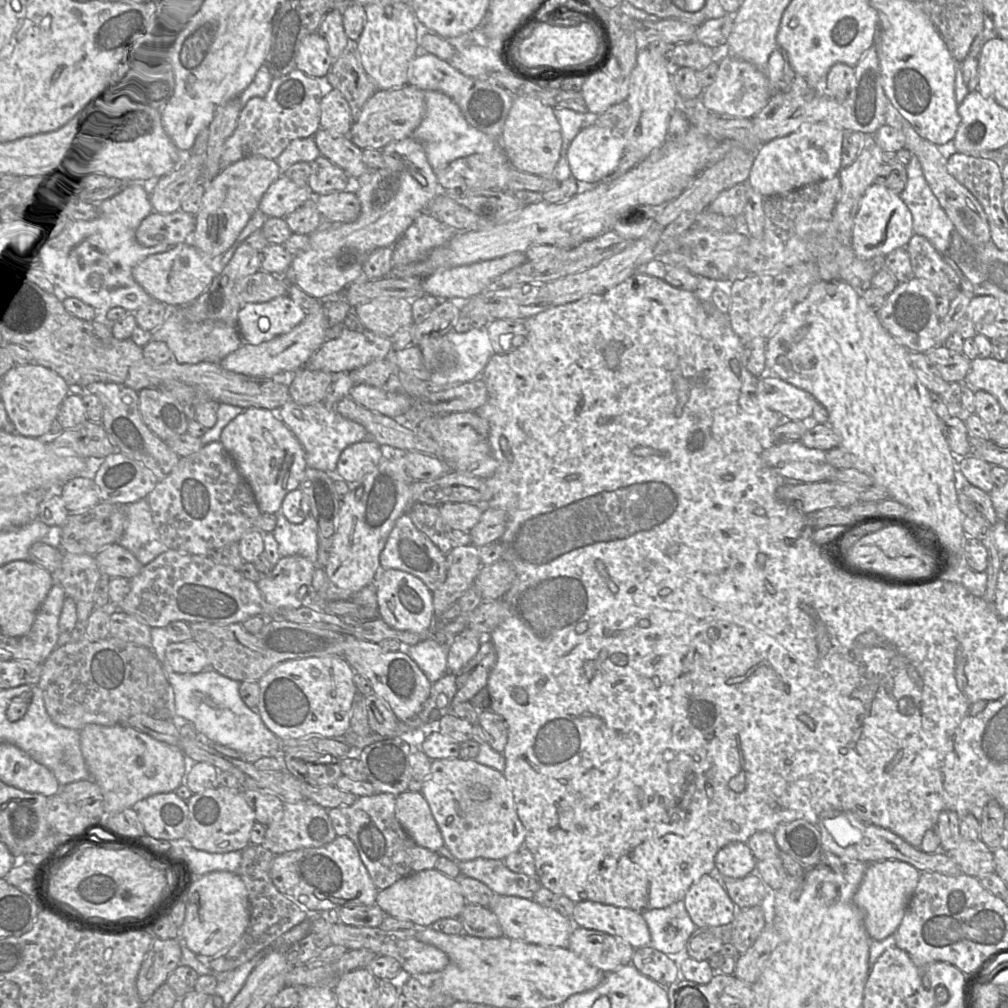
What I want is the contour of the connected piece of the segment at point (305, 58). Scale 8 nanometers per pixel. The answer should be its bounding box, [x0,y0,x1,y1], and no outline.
[296,33,334,79]

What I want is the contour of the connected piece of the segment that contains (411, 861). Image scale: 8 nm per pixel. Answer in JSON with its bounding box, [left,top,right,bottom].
[328,793,439,890]

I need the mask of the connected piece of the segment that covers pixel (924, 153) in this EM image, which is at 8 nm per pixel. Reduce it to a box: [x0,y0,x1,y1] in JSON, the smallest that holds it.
[885,104,992,249]

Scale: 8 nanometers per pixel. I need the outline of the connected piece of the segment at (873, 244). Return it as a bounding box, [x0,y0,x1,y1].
[851,184,913,260]

